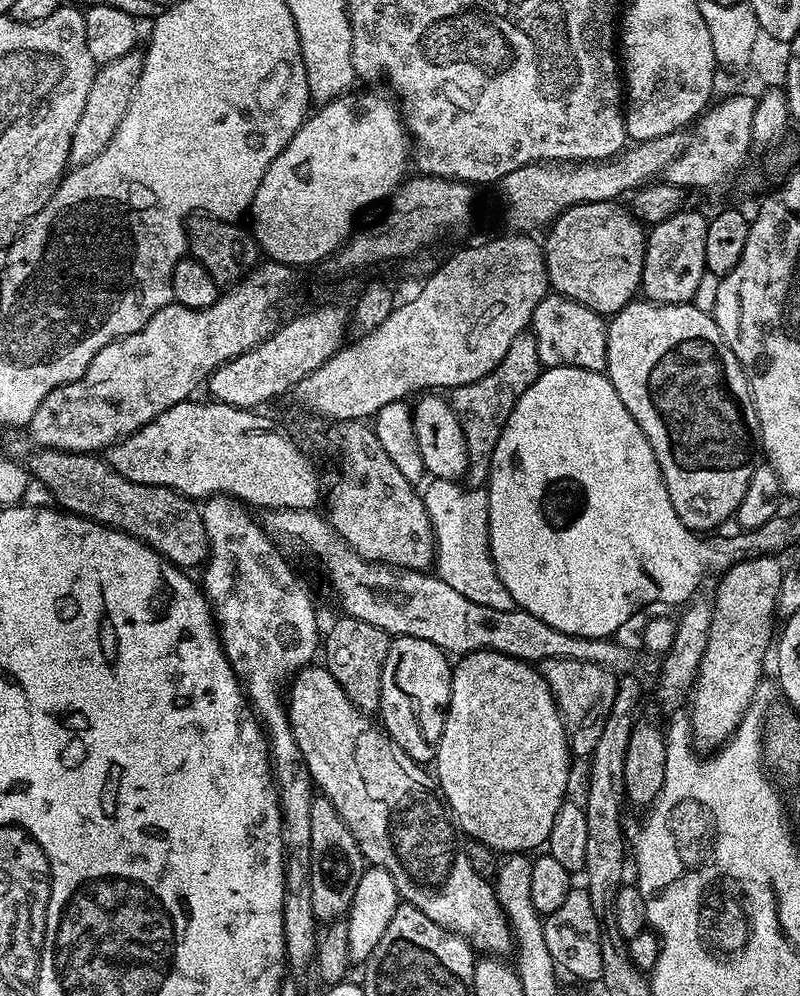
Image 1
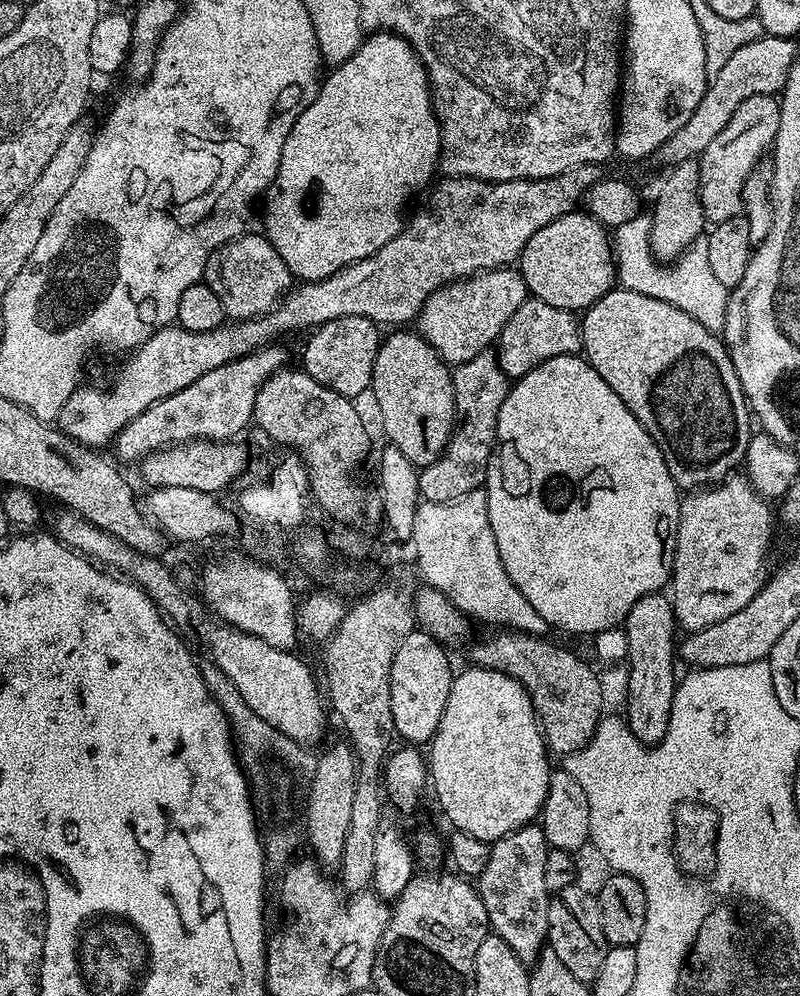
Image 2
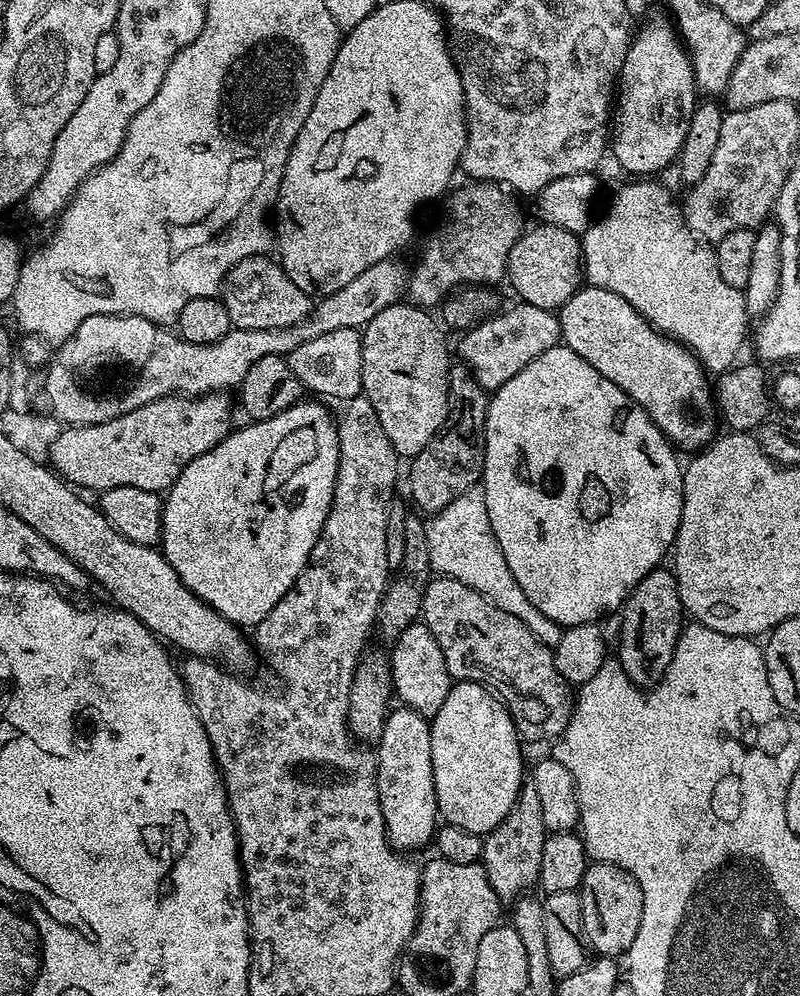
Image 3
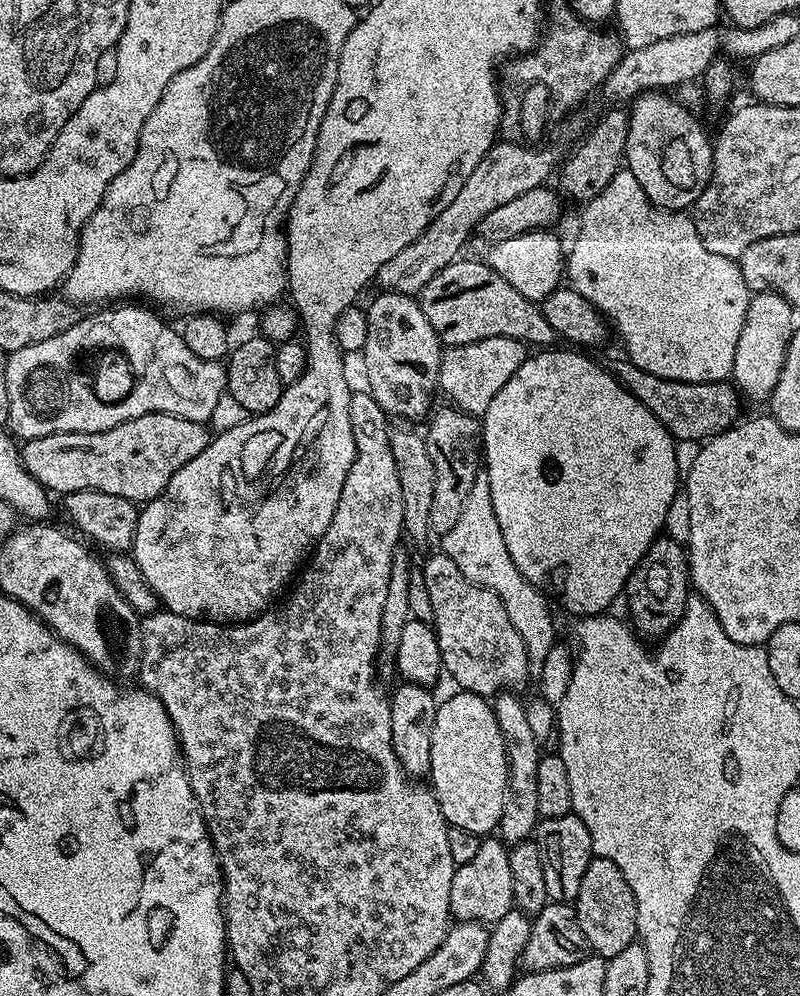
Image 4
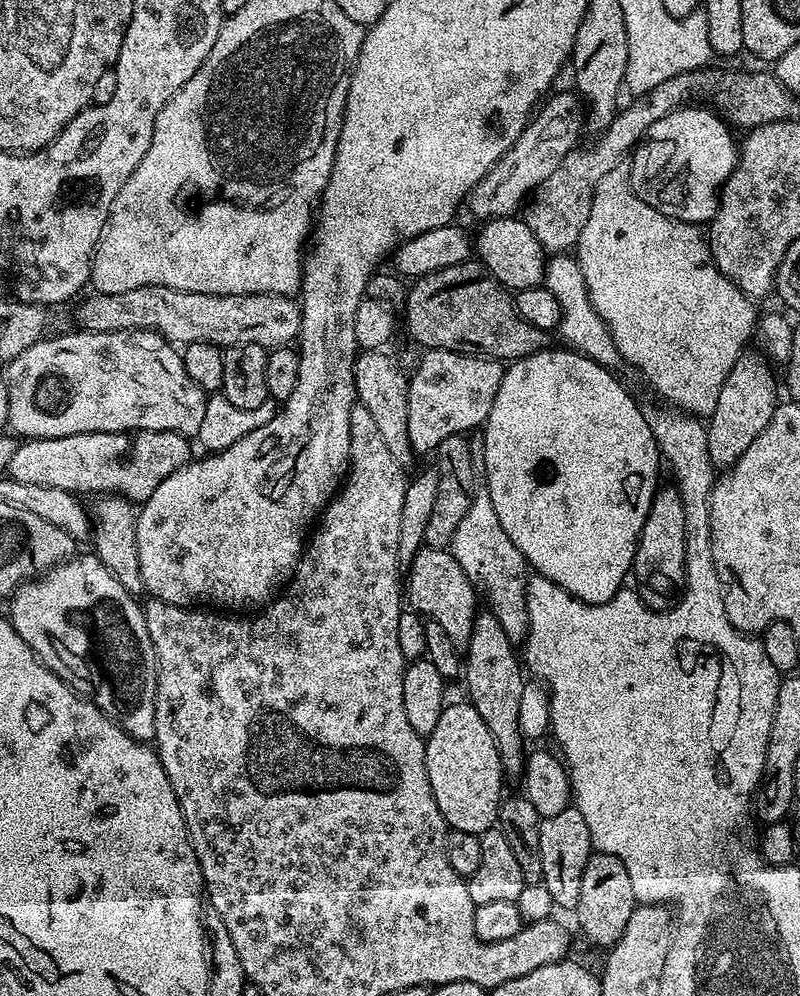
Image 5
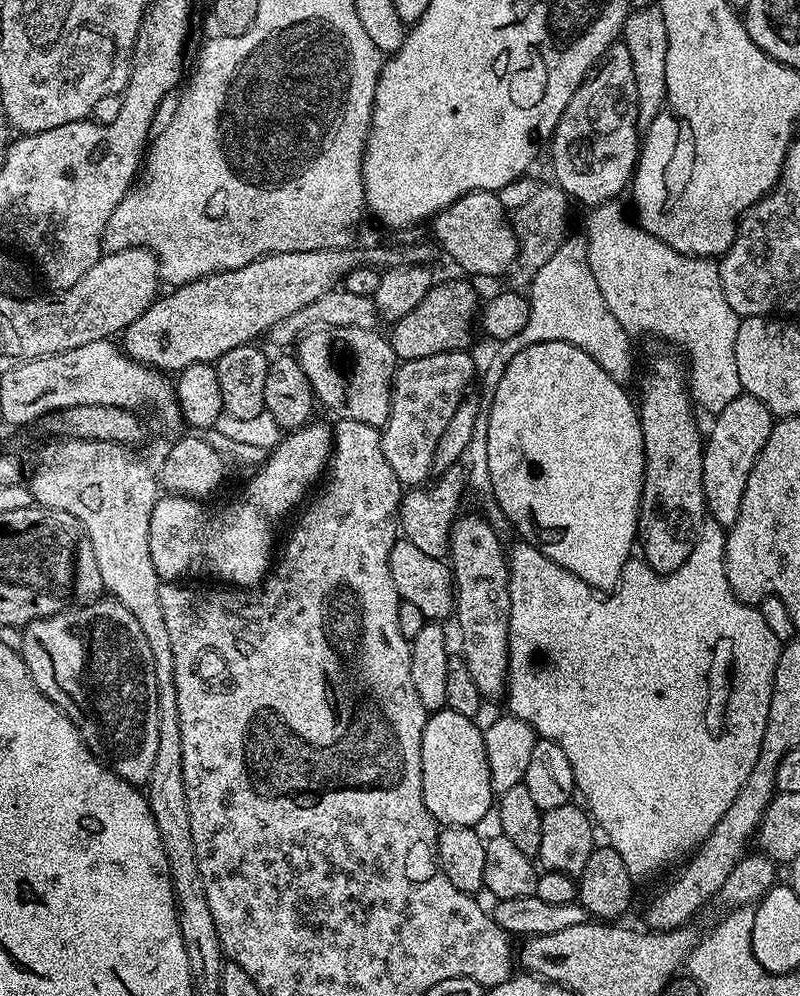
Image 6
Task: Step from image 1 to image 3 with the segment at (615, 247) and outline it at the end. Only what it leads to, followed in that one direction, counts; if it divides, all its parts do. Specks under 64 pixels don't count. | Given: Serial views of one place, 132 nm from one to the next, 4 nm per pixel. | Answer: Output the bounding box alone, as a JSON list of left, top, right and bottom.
[506,223,582,310]

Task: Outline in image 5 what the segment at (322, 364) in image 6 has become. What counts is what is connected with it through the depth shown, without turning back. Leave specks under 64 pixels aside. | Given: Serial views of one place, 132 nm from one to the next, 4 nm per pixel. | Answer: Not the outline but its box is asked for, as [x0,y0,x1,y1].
[356,350,414,469]

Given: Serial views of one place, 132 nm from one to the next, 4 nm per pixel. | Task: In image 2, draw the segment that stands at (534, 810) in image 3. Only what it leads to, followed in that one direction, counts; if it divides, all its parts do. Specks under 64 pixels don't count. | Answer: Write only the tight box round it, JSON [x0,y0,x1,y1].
[478,823,550,966]

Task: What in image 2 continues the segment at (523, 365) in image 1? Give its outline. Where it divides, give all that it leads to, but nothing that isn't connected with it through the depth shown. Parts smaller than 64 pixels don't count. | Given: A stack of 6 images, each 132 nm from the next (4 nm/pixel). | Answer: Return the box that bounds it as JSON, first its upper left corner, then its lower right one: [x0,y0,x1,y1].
[419,350,510,502]

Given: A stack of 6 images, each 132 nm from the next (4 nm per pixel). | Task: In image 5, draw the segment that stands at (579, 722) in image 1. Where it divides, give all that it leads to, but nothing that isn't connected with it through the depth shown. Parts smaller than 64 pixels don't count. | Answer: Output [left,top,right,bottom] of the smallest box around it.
[406,547,478,646]

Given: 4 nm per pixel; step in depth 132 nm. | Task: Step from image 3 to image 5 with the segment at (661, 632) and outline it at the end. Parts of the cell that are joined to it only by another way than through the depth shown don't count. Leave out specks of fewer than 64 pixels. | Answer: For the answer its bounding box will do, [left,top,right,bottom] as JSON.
[631,486,688,612]

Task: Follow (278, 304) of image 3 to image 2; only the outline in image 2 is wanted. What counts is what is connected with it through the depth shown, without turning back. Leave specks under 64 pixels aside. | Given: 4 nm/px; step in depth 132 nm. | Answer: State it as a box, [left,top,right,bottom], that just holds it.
[203,232,294,320]

